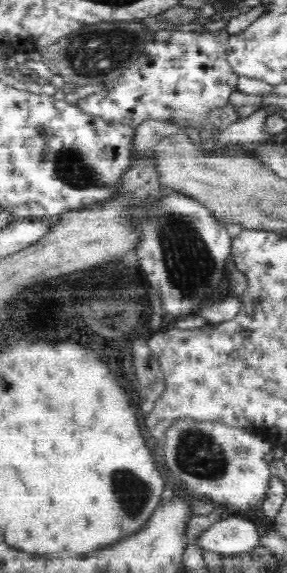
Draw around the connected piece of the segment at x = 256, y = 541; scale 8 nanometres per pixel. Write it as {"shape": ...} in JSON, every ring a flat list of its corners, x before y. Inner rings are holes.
{"shape":[[230,515,226,519,220,518,214,522,214,525,210,525,208,529,203,530,202,533,198,535,198,545,200,545,202,549,214,551,214,553,220,553,220,555,234,556,237,555,237,553,251,552,260,544,260,537,252,521,240,516]]}

